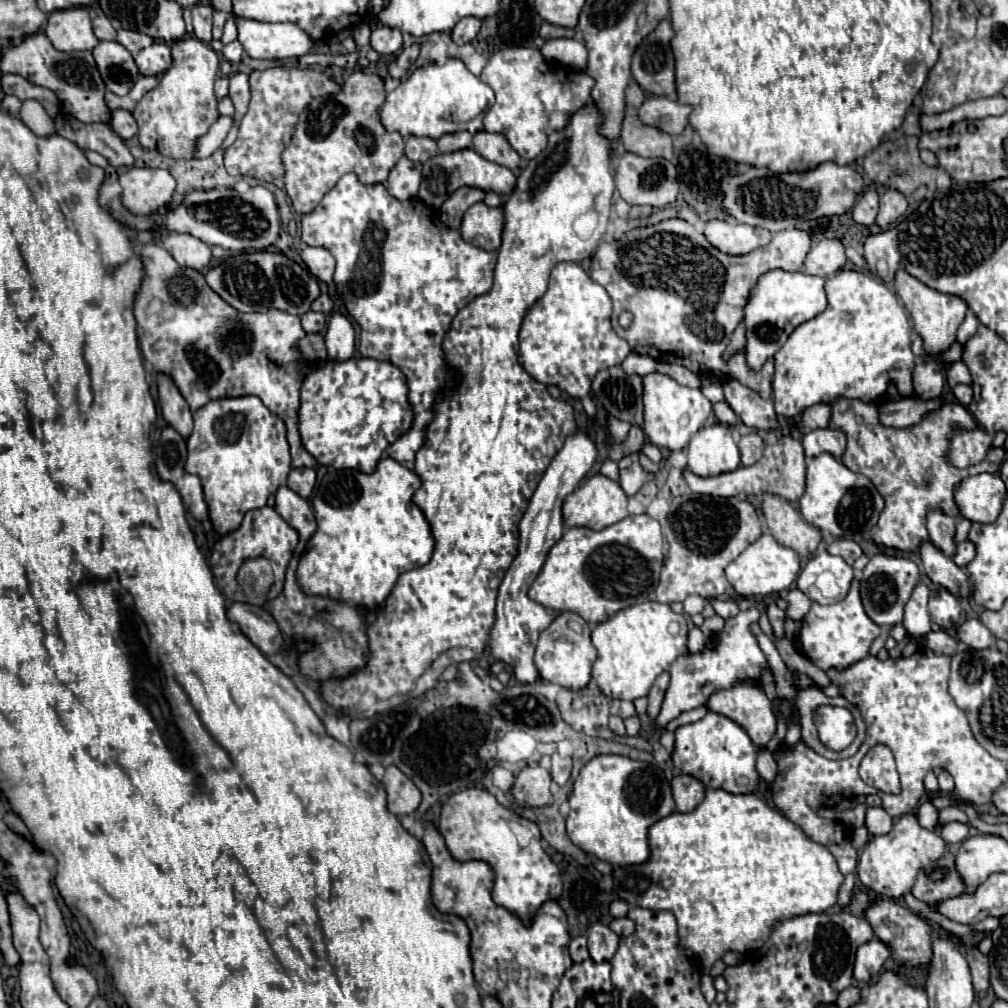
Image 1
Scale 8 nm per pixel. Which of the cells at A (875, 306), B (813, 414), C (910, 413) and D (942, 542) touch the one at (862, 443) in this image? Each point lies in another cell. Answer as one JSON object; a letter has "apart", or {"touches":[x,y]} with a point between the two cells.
{"A":{"touches":[854,398]},"B":{"touches":[831,415]},"C":{"touches":[908,426]},"D":{"touches":[942,513]}}

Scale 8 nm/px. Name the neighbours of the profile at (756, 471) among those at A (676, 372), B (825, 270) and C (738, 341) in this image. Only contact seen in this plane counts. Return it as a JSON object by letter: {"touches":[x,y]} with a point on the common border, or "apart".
{"A":"apart","B":"apart","C":"apart"}

